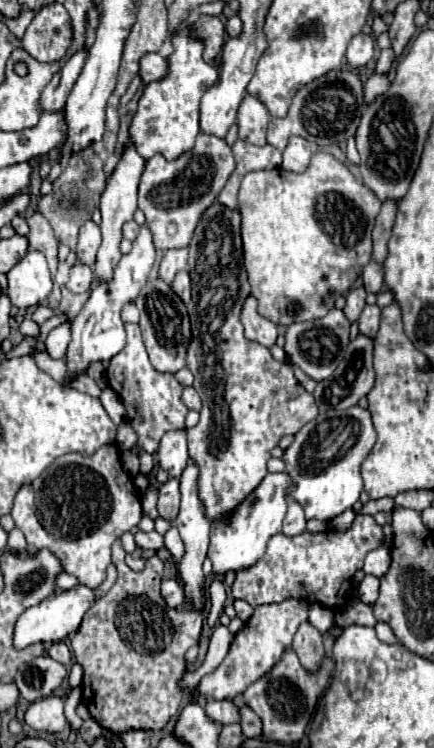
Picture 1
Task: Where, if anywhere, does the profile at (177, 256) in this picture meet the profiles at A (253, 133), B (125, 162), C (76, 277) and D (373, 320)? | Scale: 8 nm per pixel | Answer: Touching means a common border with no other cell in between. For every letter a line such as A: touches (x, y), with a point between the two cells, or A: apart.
A: apart
B: apart
C: apart
D: apart

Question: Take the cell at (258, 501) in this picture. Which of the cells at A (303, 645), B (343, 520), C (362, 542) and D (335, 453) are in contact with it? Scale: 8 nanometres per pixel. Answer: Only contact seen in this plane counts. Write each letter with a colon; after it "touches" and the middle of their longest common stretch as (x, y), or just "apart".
A: apart
B: apart
C: touches (263, 554)
D: touches (292, 482)

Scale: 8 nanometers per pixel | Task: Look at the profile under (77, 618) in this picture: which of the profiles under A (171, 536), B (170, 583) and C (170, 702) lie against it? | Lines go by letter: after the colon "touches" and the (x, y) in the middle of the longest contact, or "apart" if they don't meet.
A: apart
B: apart
C: touches (84, 617)

